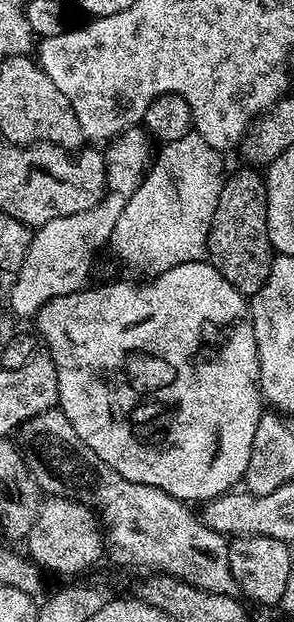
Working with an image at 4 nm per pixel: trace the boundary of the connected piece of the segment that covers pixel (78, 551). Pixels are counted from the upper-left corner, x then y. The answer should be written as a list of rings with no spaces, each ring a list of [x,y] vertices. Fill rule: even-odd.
[[[49,497],[38,510],[37,521],[27,536],[28,558],[42,572],[81,577],[85,570],[103,555],[103,527],[92,507],[76,499]]]

